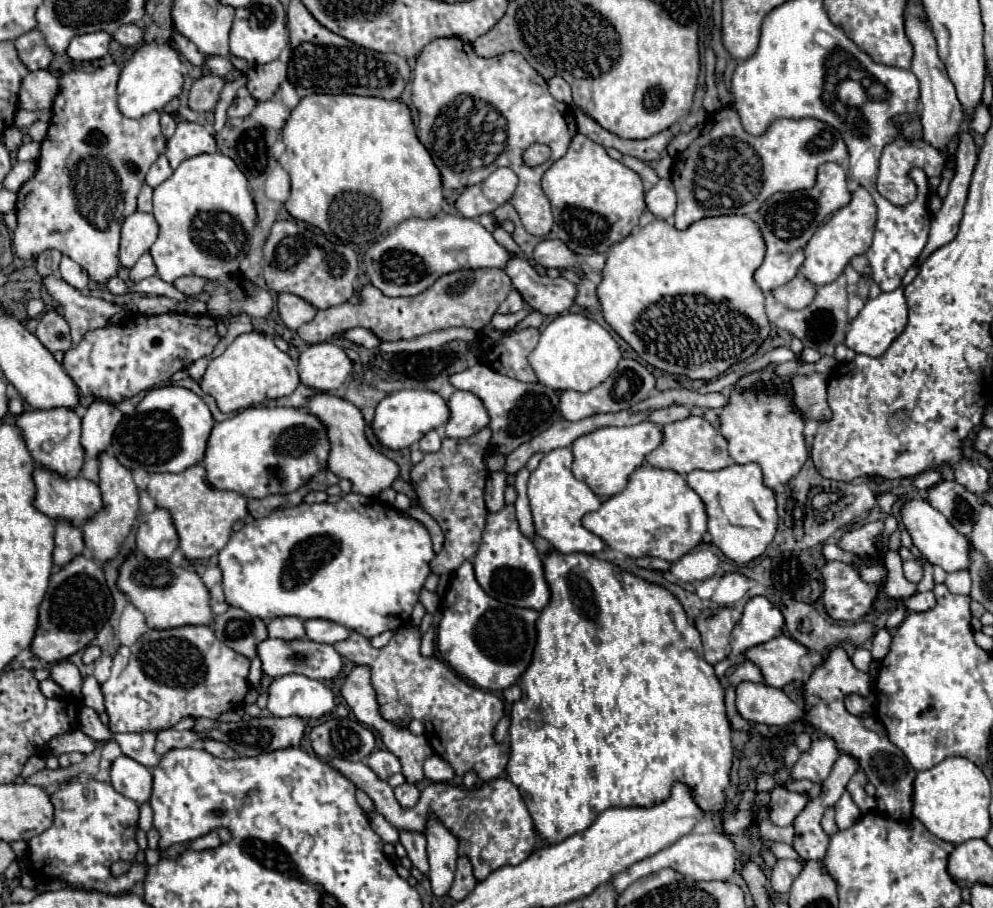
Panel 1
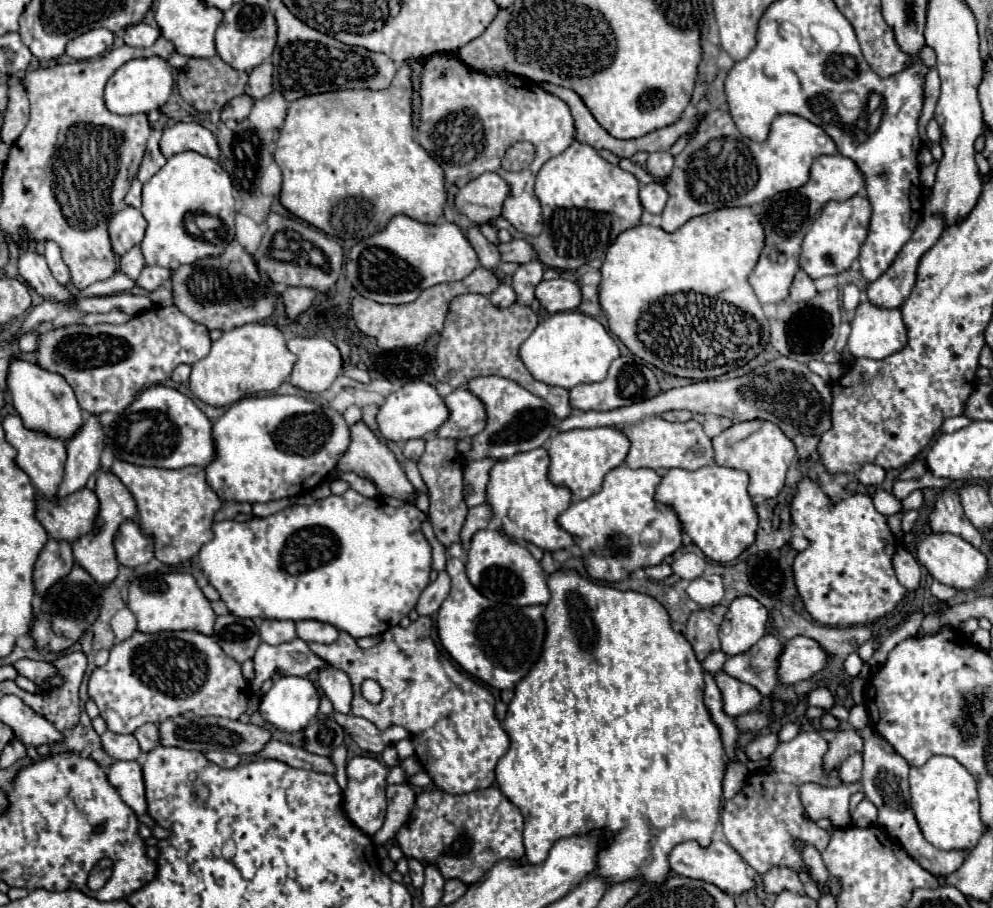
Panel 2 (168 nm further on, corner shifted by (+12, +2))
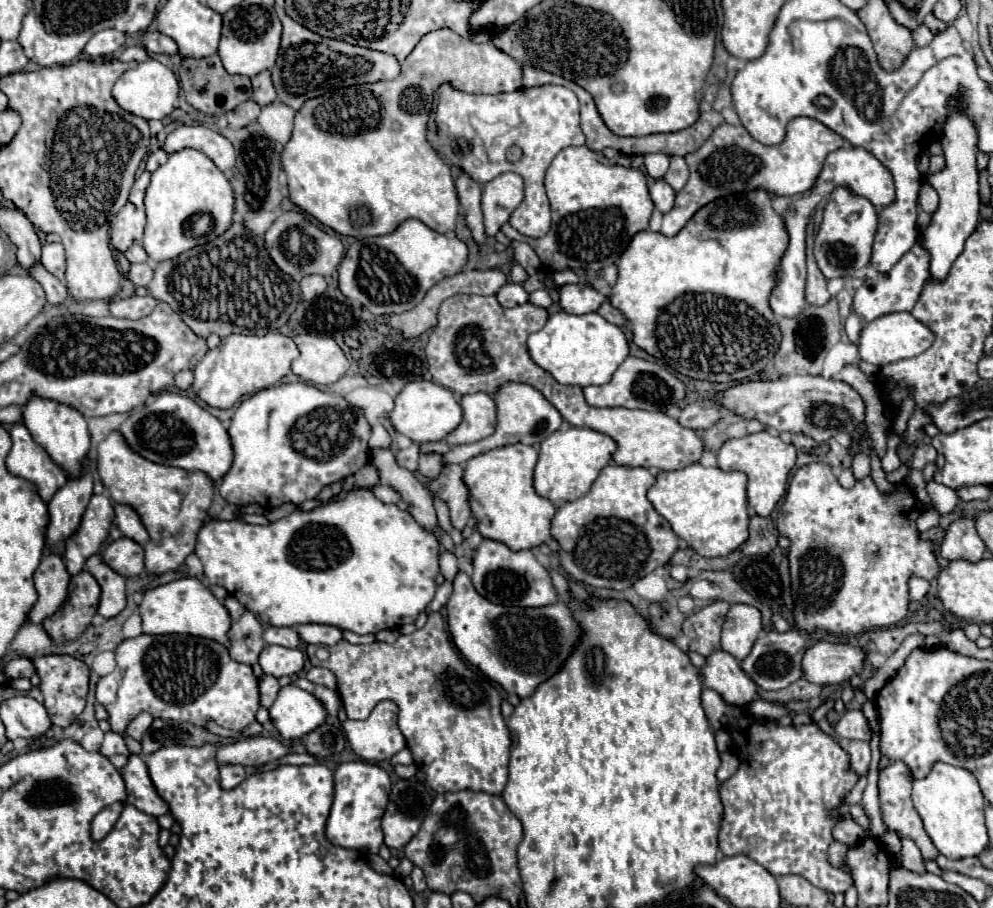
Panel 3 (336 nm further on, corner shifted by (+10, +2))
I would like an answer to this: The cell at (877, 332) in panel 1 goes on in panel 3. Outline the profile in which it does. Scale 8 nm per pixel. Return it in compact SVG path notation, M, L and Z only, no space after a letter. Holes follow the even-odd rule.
M893 312L893 314L883 314L875 318L873 322L867 322L861 330L859 338L859 354L865 362L875 364L875 366L885 366L895 360L903 358L913 358L921 352L925 352L933 342L933 332L923 326L919 320L915 320L909 312Z

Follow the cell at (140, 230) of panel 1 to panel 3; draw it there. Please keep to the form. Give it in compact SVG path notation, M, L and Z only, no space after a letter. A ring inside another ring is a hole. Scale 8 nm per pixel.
M127 202L117 216L111 220L111 244L115 250L125 252L133 242L143 238L143 228L145 228L145 210L135 208L135 204Z

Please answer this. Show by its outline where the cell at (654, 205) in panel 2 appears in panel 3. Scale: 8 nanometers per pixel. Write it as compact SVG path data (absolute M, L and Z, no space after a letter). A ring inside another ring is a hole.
M655 180L655 184L649 188L649 196L651 196L651 200L653 200L653 204L655 204L655 208L659 210L659 212L669 212L671 208L673 208L673 202L675 202L675 190L667 184L667 182L663 182L663 180Z

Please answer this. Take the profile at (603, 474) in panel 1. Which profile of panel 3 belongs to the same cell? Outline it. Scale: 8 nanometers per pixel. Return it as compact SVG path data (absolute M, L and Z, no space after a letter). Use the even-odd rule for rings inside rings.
M567 428L547 436L539 446L539 462L535 466L535 490L539 496L549 498L555 504L577 500L587 494L587 488L595 482L595 476L613 460L617 444L611 436L595 432L591 428Z

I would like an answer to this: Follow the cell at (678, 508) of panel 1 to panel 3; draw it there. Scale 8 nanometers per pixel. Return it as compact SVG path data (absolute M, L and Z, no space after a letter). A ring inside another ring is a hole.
M609 464L583 498L567 502L557 510L551 522L551 534L561 546L561 566L575 580L595 588L625 590L635 580L671 560L679 538L647 500L647 492L653 484L655 474L647 468Z

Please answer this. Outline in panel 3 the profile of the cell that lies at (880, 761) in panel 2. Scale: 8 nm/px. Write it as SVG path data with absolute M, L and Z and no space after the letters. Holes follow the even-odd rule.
M895 760L889 766L885 766L883 770L879 770L879 798L881 798L883 822L889 830L893 830L905 838L911 838L919 846L923 860L935 860L939 856L939 850L929 848L931 840L927 840L927 832L923 832L921 816L915 812L915 806L911 802L911 782L913 782L911 770L901 760Z

